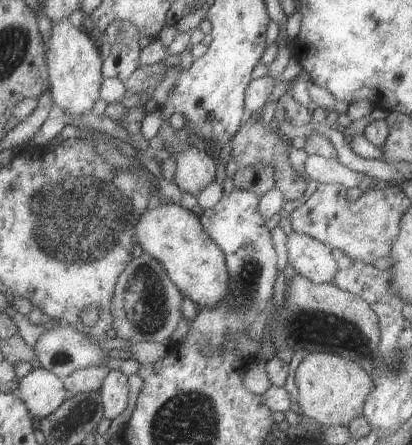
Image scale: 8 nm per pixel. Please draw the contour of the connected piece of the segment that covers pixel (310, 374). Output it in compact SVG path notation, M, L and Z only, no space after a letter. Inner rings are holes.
M309 352L297 367L296 385L302 415L322 427L337 427L347 426L353 419L363 415L374 383L372 377L352 360L336 354Z

